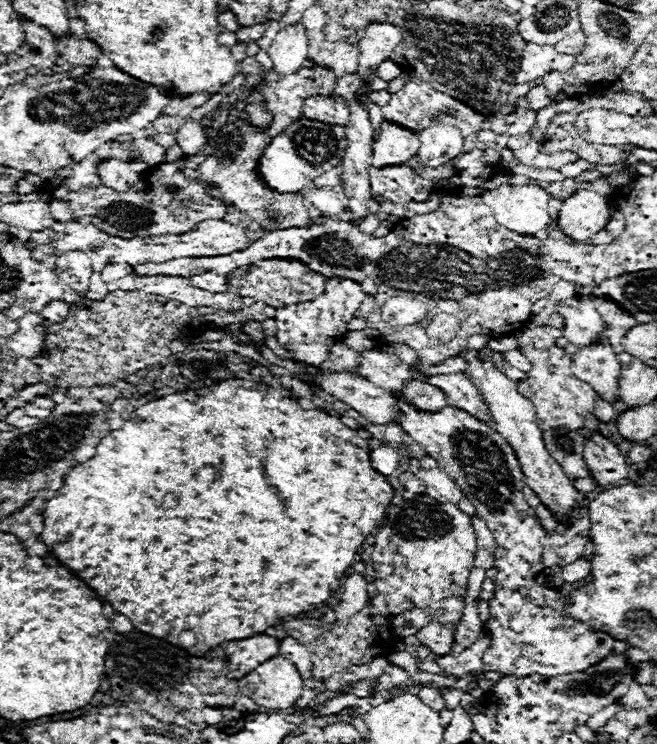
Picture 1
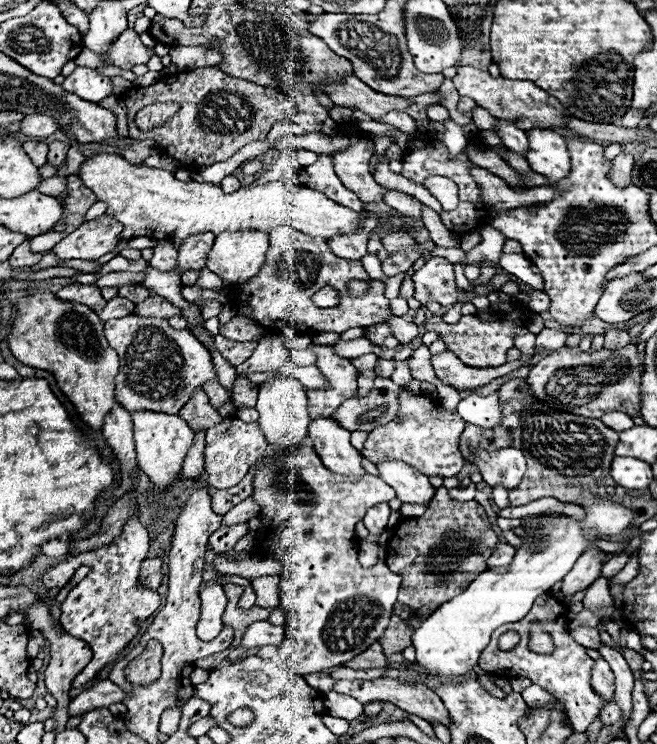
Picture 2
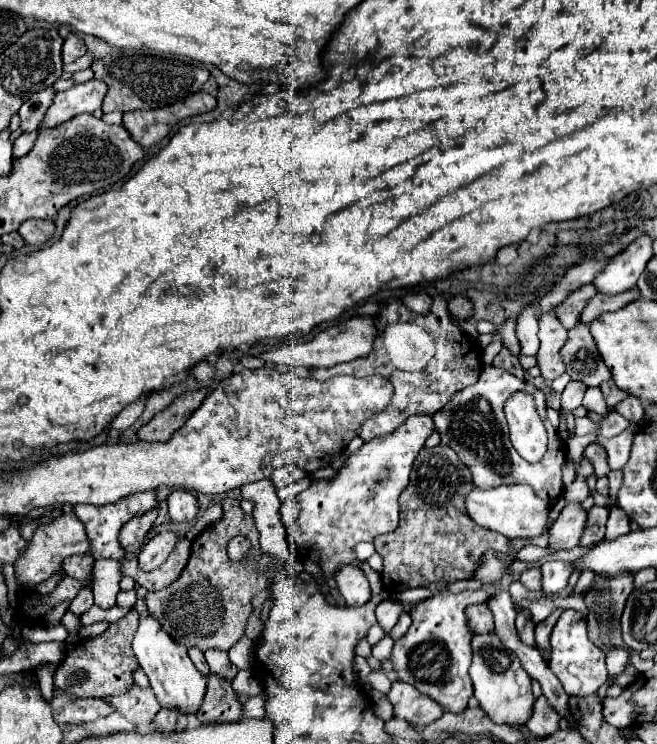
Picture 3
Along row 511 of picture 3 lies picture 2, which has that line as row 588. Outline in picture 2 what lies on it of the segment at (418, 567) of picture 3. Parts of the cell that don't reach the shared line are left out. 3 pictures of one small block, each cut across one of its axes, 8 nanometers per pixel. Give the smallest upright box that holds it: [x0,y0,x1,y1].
[378,488,498,654]

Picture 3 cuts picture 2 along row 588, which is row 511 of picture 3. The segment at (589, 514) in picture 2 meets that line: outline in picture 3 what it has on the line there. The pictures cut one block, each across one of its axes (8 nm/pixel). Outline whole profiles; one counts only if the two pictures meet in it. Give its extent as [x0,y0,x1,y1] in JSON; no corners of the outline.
[464,486,550,538]

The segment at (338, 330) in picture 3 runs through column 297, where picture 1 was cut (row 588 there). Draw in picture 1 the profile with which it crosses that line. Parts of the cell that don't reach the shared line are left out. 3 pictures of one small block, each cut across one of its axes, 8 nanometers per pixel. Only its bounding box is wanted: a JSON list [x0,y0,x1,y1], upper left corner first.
[334,572,368,620]

